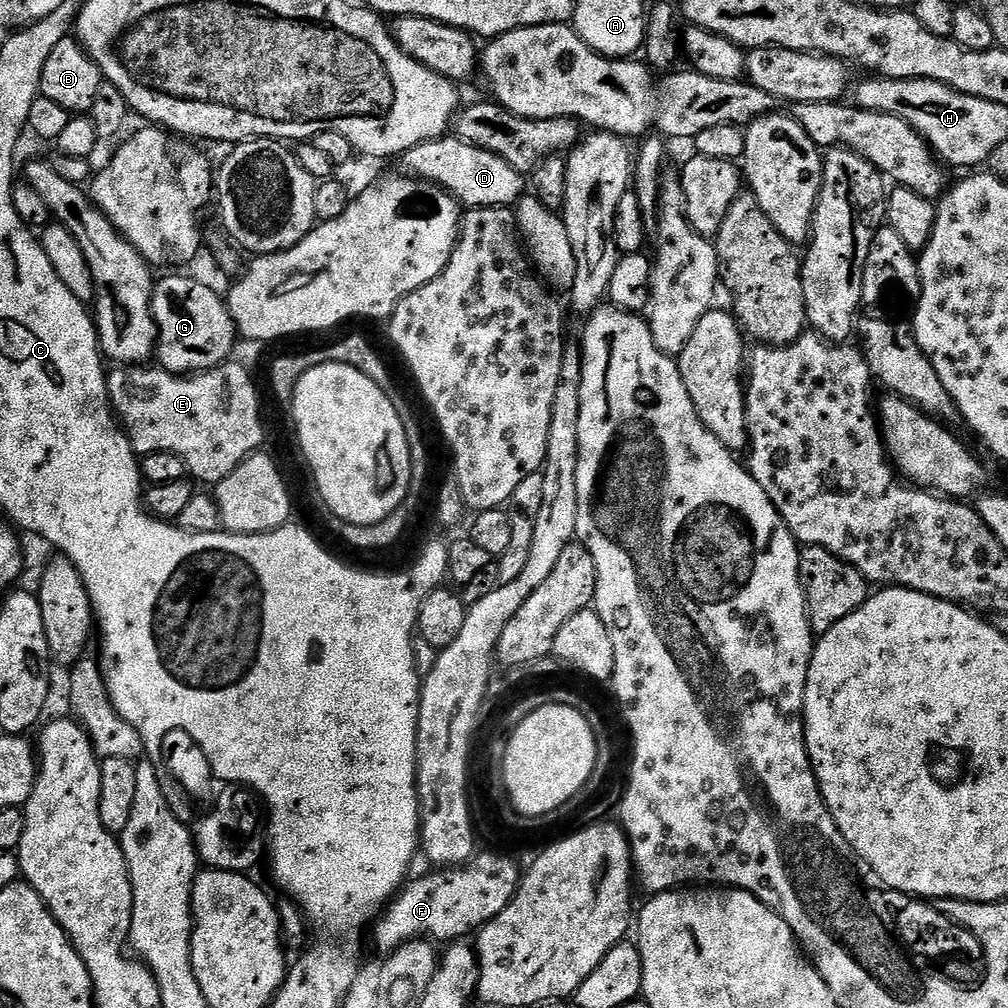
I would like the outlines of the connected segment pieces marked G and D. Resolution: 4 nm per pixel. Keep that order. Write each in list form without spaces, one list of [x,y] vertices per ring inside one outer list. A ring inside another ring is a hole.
[[[164,276],[152,285],[152,317],[156,323],[155,359],[159,367],[171,372],[173,376],[186,376],[205,372],[225,363],[238,341],[236,323],[228,309],[225,297],[220,296],[208,284],[200,280],[191,280],[188,276]]]
[[[452,134],[414,146],[404,153],[402,163],[407,175],[429,180],[430,183],[444,188],[468,210],[512,206],[526,192],[525,177],[516,172],[510,162],[498,158],[498,154],[490,154],[490,150],[467,144],[465,140]]]

